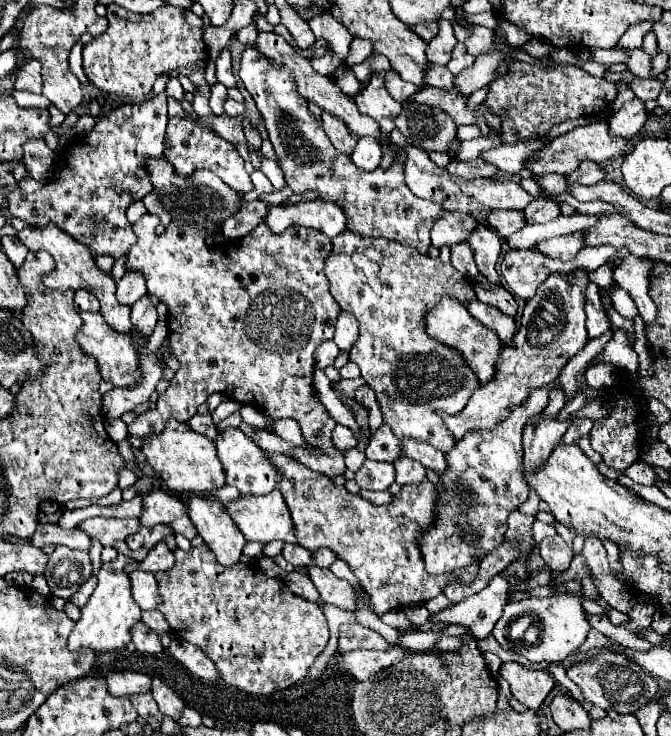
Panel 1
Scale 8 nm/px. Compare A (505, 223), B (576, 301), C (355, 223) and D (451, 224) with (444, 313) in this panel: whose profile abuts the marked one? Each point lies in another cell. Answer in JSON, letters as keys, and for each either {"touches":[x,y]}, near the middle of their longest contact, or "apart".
{"A":"apart","B":{"touches":[495,367]},"C":"apart","D":"apart"}

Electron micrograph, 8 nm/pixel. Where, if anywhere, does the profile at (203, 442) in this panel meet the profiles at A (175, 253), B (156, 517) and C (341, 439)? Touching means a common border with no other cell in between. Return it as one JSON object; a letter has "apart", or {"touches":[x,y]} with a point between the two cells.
{"A":{"touches":[165,427]},"B":{"touches":[174,493]},"C":"apart"}

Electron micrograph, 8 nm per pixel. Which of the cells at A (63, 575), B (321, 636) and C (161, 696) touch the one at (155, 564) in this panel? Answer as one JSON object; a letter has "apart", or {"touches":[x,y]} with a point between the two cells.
{"A":"apart","B":{"touches":[168,568]},"C":"apart"}

